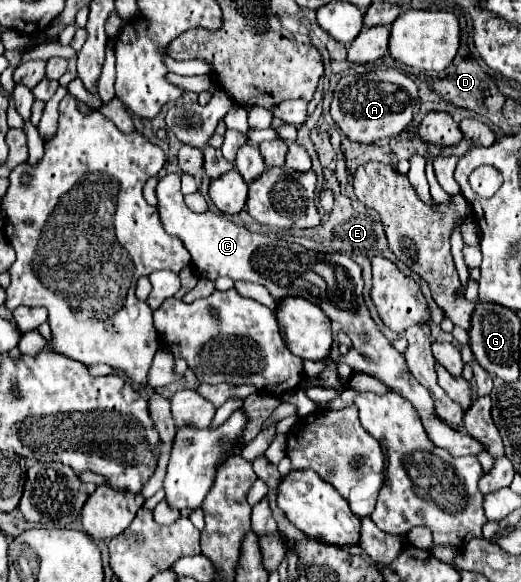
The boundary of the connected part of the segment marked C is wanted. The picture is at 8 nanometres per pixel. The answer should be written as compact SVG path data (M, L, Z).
M167 173L159 179L156 186L156 210L160 214L162 226L168 234L178 236L186 250L192 256L192 266L204 280L216 280L220 276L228 276L232 280L244 280L252 284L262 284L270 290L270 294L276 300L284 300L288 296L300 296L306 298L314 304L318 304L326 316L340 324L342 330L350 336L352 340L352 350L340 360L350 364L354 370L366 372L384 384L392 386L396 392L400 392L406 400L412 402L412 406L418 410L420 418L424 420L424 428L434 440L434 444L446 448L452 456L478 456L480 452L486 450L482 442L472 438L470 434L464 432L454 432L454 428L446 428L444 422L434 412L434 402L430 400L430 394L426 388L410 376L406 368L406 360L400 352L394 350L390 340L382 334L378 324L372 320L366 304L364 304L364 280L362 280L362 268L346 254L326 254L326 252L316 252L308 250L300 244L288 242L278 236L268 236L268 234L252 234L246 228L236 226L234 222L226 220L226 216L214 214L214 212L202 212L196 214L192 212L182 198L181 175L179 173Z

